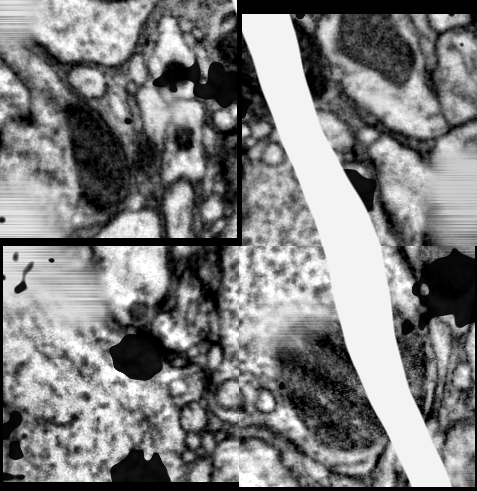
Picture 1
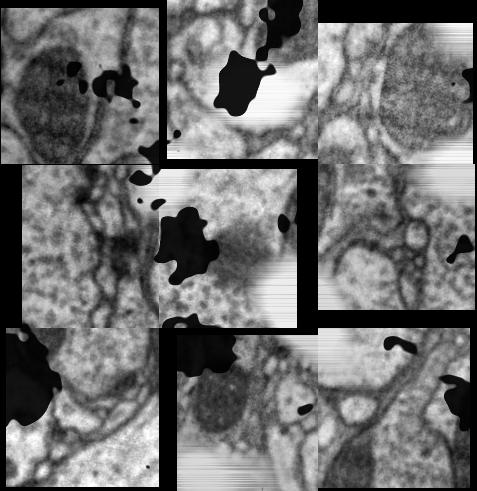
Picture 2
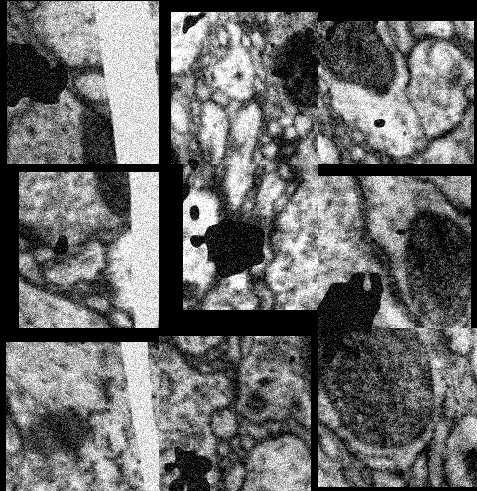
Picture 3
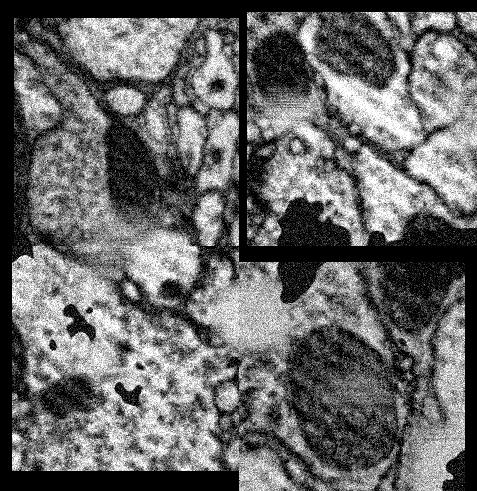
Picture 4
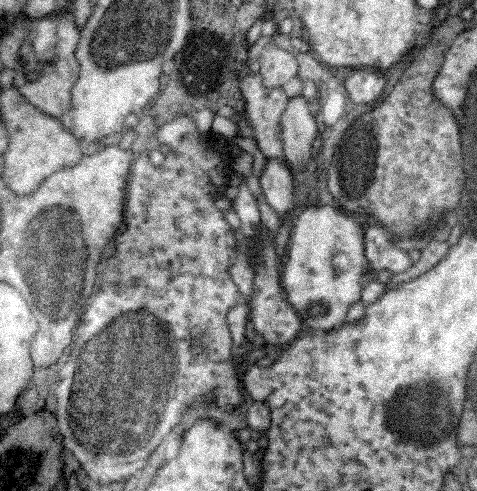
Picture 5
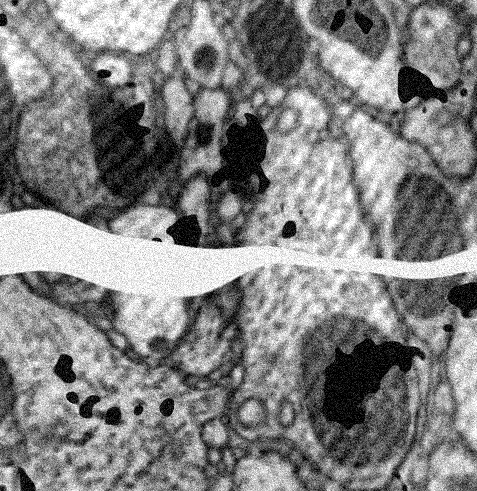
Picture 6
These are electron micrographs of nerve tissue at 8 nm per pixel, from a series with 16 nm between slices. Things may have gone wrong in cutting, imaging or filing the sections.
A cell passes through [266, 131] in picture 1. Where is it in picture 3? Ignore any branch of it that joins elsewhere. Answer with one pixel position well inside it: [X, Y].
[304, 125]

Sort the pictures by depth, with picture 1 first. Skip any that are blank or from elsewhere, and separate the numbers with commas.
1, 6, 4, 3, 2, 5

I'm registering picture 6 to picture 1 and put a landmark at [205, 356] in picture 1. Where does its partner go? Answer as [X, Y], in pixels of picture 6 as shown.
[227, 378]

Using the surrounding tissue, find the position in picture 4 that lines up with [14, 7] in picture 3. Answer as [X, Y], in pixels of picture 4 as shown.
[46, 22]

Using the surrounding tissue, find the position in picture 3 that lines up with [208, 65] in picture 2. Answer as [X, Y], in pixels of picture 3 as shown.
[441, 89]

